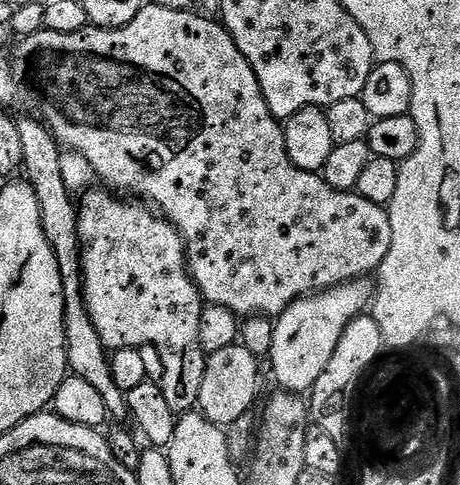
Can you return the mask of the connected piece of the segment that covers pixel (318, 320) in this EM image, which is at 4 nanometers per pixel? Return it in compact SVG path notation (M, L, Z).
M370 279L345 281L342 285L333 285L330 289L319 289L317 293L299 297L284 312L277 314L273 322L274 338L268 358L274 364L274 373L278 376L279 386L291 392L302 393L317 386L328 359L336 351L340 339L347 327L367 312L366 304L370 296L375 296L376 285Z

